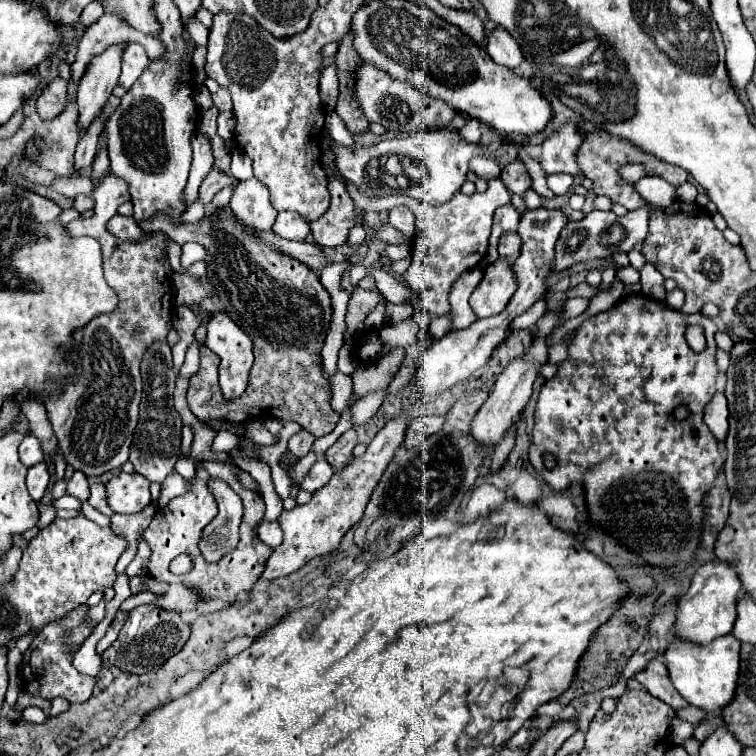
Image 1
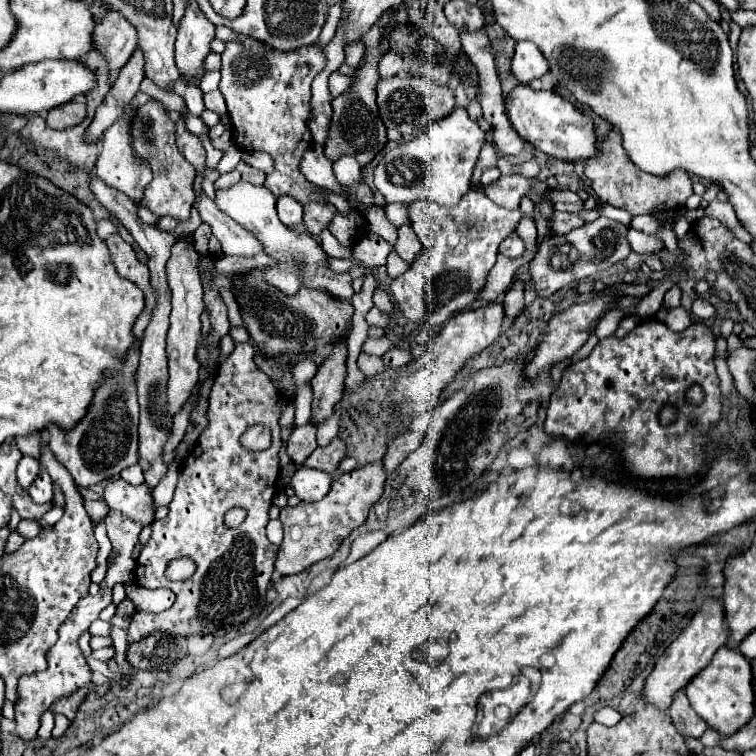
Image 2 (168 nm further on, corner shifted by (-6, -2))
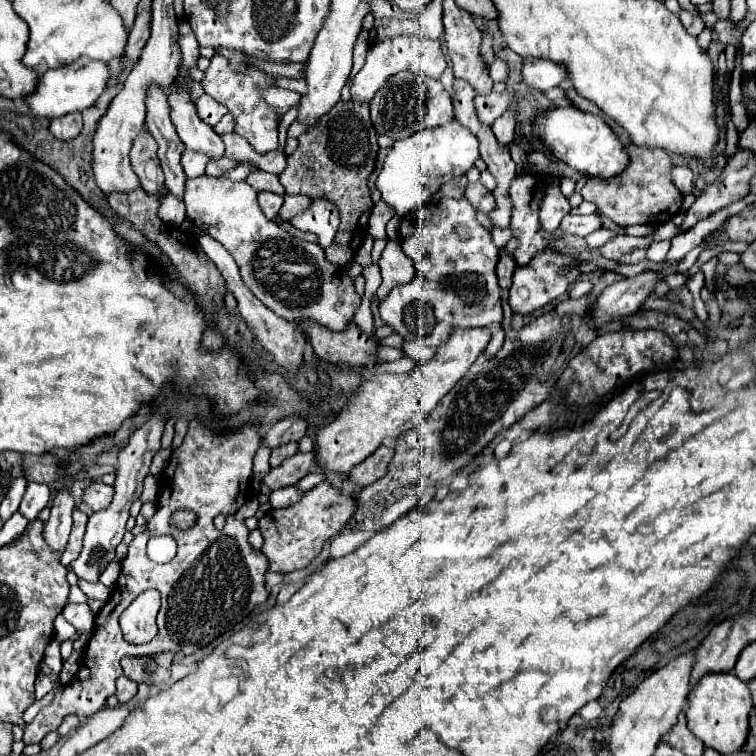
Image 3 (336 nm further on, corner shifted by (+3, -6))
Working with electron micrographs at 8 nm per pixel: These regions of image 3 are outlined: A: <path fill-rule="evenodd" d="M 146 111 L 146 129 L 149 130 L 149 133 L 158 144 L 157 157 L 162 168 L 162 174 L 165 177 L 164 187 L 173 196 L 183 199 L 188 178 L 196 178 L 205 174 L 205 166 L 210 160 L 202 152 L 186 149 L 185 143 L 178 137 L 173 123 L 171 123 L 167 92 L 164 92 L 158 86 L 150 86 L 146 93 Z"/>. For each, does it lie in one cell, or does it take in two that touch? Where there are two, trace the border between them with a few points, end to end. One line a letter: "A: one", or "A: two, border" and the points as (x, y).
A: two, border (185, 148), (180, 156), (180, 163), (188, 177)

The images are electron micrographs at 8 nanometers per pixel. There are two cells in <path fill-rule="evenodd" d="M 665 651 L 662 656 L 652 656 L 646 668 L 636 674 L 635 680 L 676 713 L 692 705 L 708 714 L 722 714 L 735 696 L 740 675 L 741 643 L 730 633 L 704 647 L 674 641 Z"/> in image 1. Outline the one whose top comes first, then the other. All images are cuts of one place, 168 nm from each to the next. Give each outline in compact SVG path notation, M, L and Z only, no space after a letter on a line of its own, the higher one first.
M730 633L712 640L704 647L674 641L665 651L662 659L668 667L671 684L679 694L689 705L701 708L708 714L722 714L724 707L731 704L735 696L740 675L741 643Z
M654 655L655 658L650 658L650 661L646 668L638 672L635 676L635 680L640 682L649 694L652 694L654 698L662 700L668 707L672 708L676 713L683 711L684 708L689 706L688 701L675 686L671 684L671 677L668 673L668 667L662 656Z

